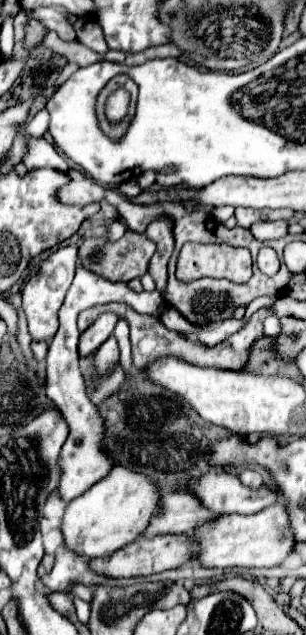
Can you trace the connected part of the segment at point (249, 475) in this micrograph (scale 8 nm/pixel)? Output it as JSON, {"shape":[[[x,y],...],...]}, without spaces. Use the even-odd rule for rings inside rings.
{"shape":[[[242,470],[242,472],[238,474],[238,478],[240,478],[240,482],[244,482],[244,486],[248,486],[248,488],[260,488],[260,486],[264,484],[260,472],[256,472],[256,470]]]}

